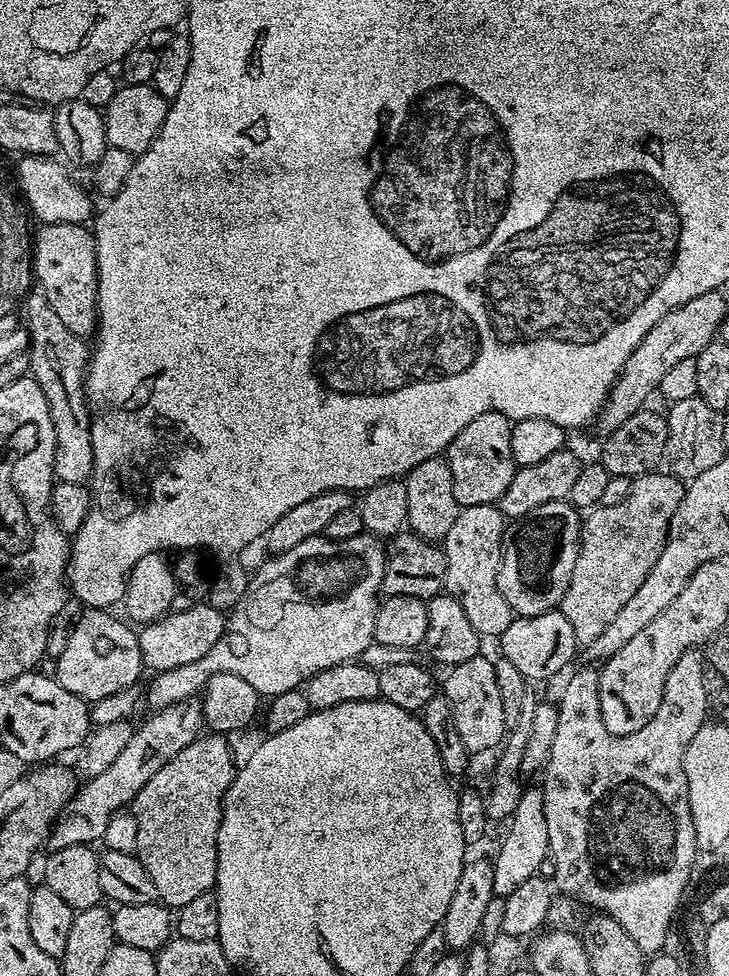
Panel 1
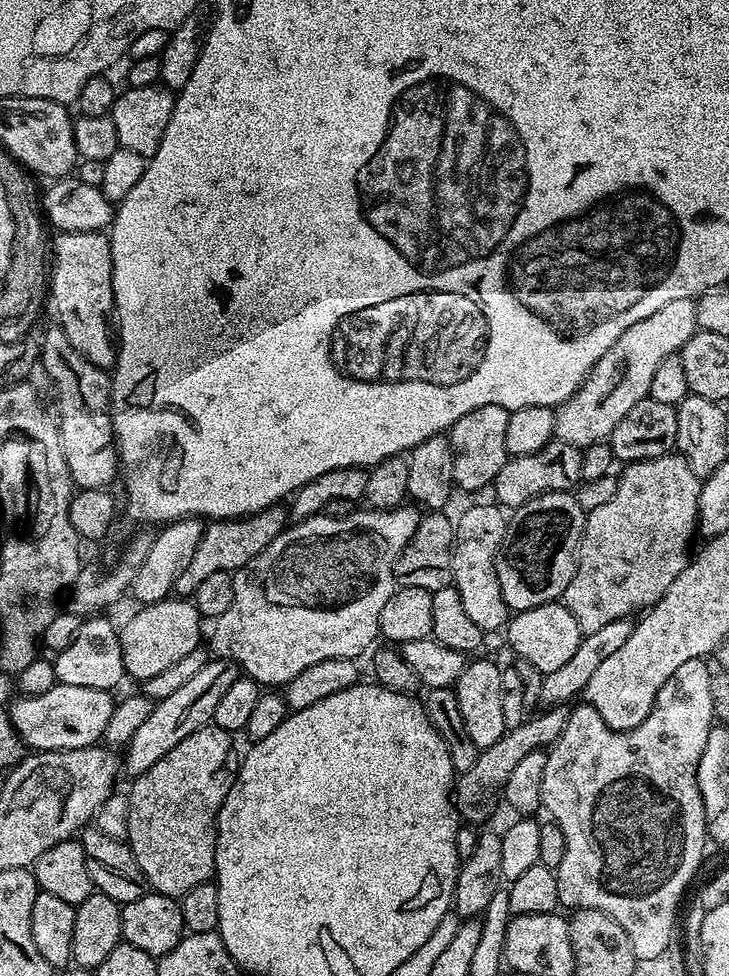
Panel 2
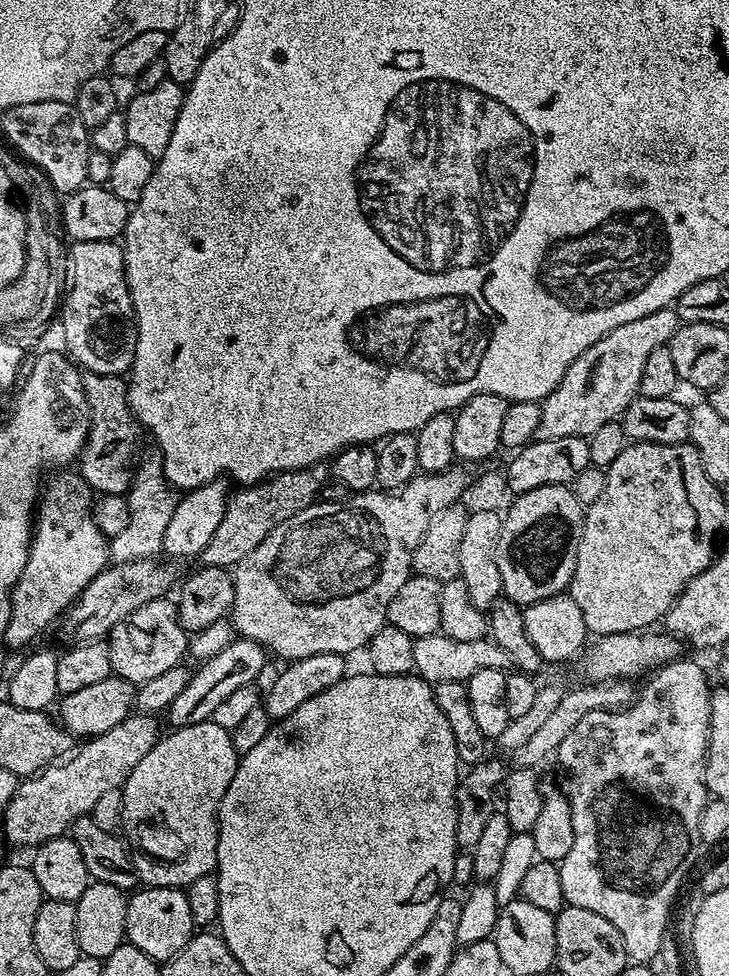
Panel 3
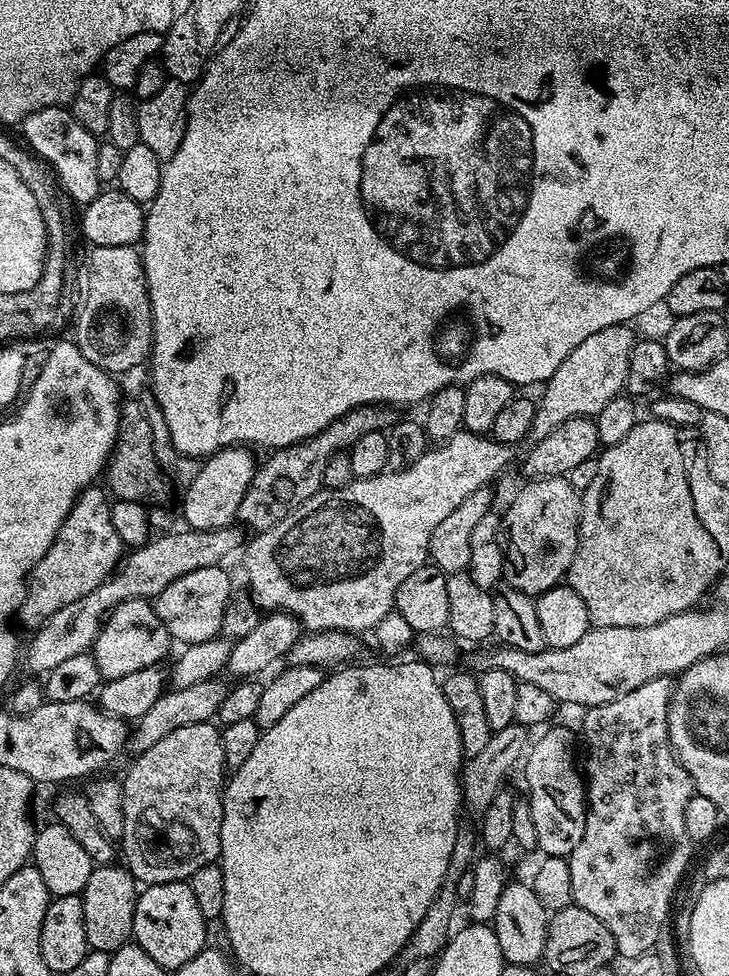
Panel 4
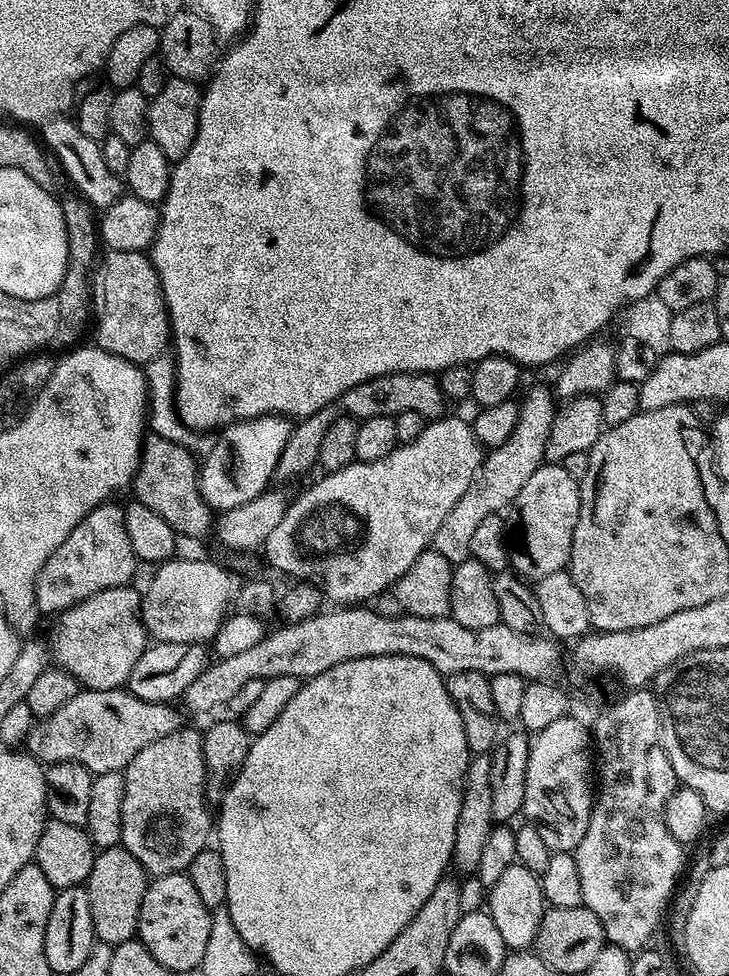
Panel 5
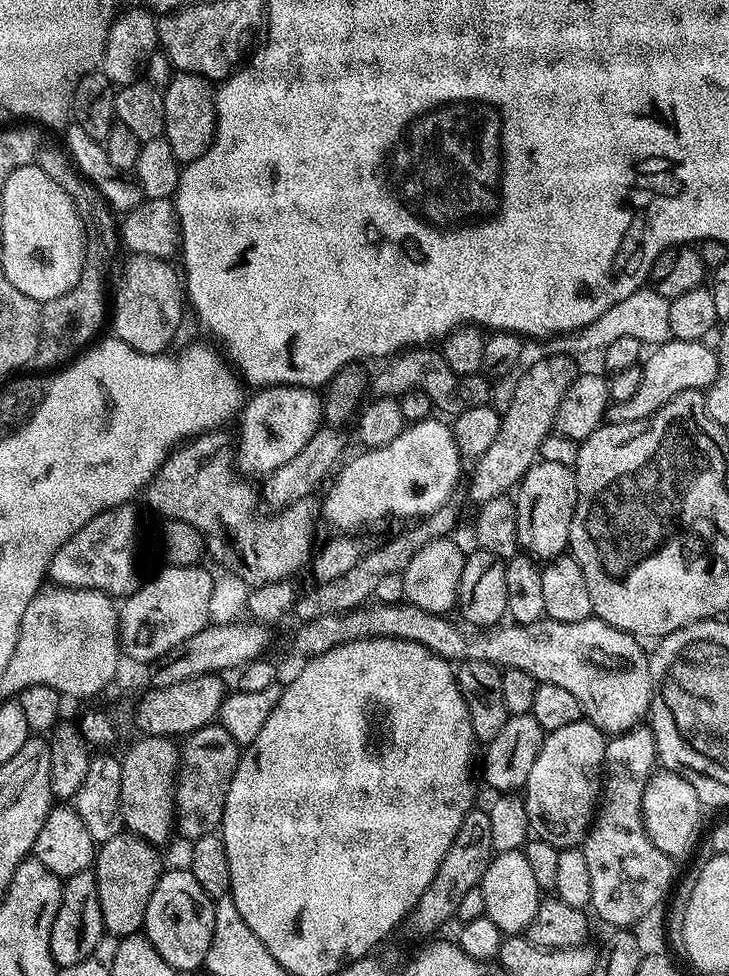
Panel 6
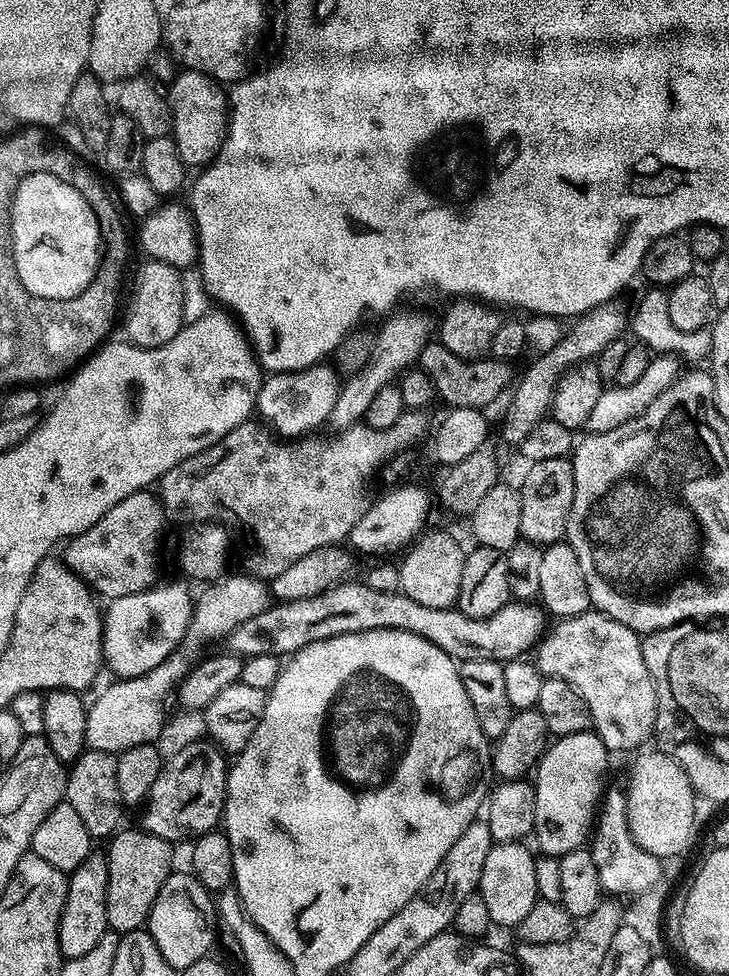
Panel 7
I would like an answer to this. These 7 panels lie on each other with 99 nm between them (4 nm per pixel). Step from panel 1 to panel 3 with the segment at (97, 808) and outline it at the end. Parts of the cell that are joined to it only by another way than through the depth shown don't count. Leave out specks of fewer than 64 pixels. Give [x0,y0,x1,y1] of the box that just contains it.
[166,638,266,726]

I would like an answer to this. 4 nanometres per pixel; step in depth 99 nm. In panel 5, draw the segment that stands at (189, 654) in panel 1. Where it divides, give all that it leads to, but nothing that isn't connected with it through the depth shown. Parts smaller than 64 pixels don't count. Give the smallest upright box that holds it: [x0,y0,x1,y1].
[50,586,150,690]

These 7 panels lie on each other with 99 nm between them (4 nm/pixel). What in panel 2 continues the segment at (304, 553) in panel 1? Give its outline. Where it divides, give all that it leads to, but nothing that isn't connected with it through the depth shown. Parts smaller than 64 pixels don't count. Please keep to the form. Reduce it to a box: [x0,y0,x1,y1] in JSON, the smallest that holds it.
[211,506,422,686]

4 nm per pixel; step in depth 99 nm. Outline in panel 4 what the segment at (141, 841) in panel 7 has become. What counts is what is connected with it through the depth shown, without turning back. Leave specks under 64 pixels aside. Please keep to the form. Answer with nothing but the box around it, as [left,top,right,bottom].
[82,862,138,954]

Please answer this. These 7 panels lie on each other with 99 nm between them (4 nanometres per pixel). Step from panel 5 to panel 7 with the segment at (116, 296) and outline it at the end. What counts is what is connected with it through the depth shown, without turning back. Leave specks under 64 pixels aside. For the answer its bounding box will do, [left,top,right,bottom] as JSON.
[123,259,183,348]

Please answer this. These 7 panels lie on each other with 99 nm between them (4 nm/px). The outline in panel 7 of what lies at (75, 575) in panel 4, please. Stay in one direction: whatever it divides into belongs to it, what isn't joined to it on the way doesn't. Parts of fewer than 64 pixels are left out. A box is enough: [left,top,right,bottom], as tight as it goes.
[63,490,166,600]

